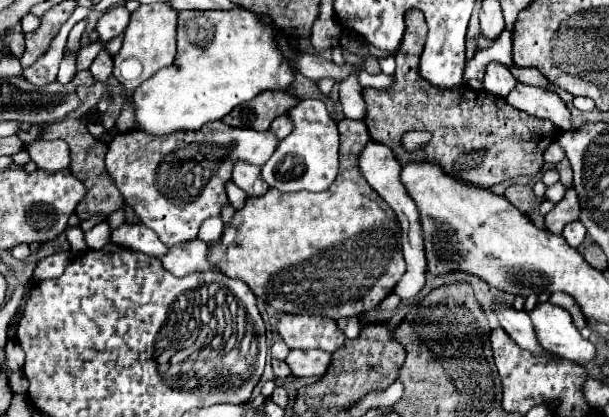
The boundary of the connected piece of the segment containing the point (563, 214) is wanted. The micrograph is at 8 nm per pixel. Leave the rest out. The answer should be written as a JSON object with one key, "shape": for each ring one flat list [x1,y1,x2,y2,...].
{"shape":[[567,189,565,193,565,199,559,201,551,213,545,215,545,225,547,225,547,231,555,233,555,235,561,235,563,227,575,219,579,219,579,197,577,197,577,191,575,189]]}

